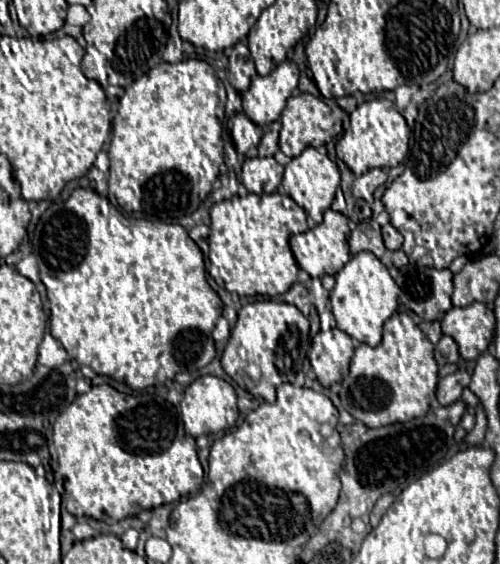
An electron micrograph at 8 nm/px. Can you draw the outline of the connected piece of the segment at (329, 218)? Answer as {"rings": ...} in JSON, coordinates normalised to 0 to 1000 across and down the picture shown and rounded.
{"rings":[[[656,371],[648,381],[648,392],[640,399],[632,399],[628,406],[600,413],[600,417],[584,417],[580,420],[580,438],[584,449],[600,470],[600,477],[608,477],[612,484],[620,484],[624,491],[648,491],[648,488],[668,488],[680,480],[680,473],[688,473],[688,466],[700,459],[700,445],[696,445],[696,417],[700,417],[700,402],[696,402],[696,385],[688,385],[676,374]]]}

